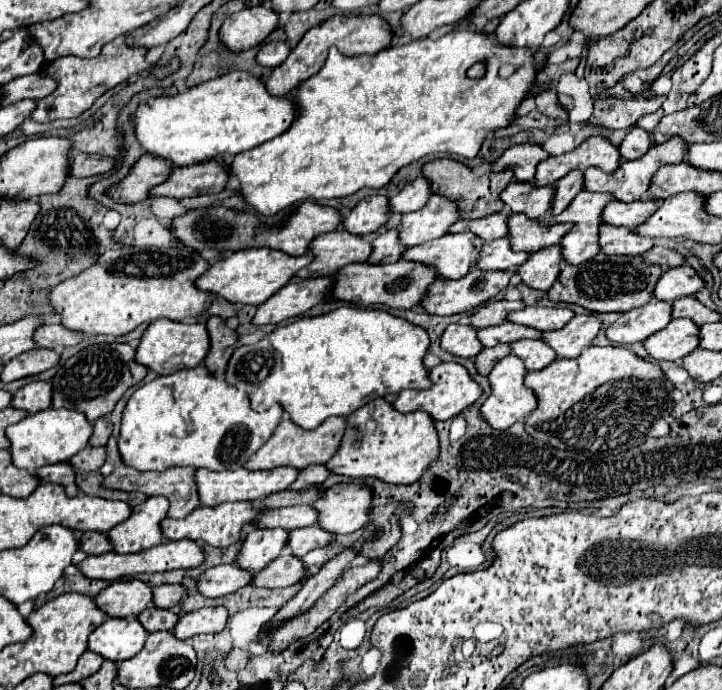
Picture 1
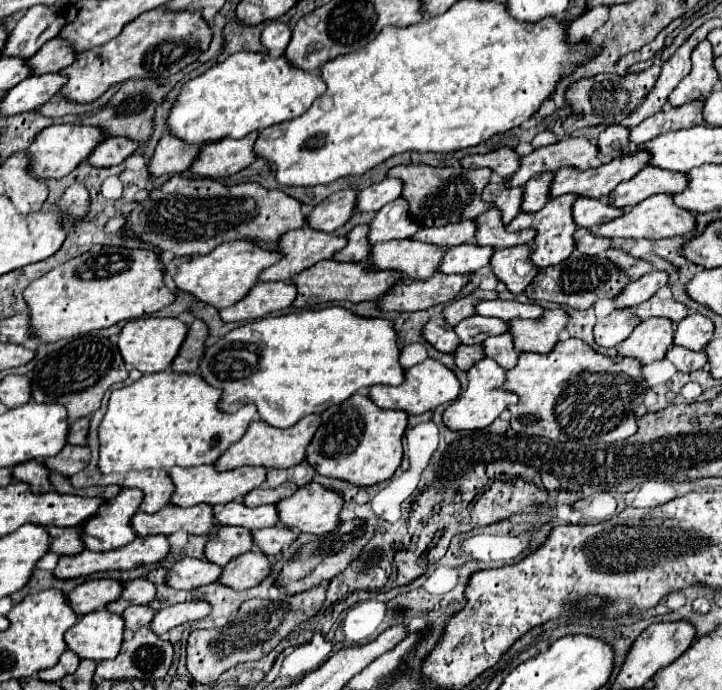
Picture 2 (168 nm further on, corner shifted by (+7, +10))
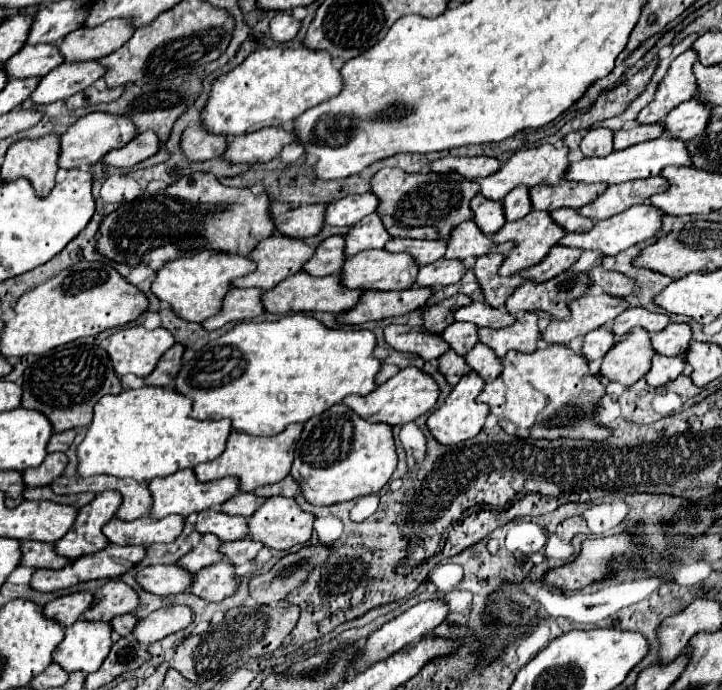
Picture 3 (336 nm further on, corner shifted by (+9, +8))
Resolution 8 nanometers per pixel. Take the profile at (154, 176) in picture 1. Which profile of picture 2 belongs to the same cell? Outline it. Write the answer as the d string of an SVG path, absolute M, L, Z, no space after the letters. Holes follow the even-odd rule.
M167 133L161 137L155 155L151 159L149 165L149 173L151 177L159 177L159 175L177 175L183 173L191 167L191 161L197 161L201 147L199 145L191 145L181 141L179 137Z

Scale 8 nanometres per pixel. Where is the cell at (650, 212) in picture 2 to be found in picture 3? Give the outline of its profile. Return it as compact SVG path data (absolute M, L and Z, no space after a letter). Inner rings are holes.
M643 203L643 205L635 205L629 207L627 211L613 215L609 219L603 221L595 221L595 227L587 233L567 233L559 245L567 245L567 247L579 247L579 249L601 249L603 255L617 255L619 251L637 245L641 241L647 241L651 237L657 237L663 229L663 211L657 211L657 207L653 207L651 203Z

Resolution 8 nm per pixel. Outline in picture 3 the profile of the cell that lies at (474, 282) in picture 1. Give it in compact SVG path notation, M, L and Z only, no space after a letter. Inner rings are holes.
M411 287L405 291L365 291L353 309L339 315L339 321L347 325L361 325L367 321L405 315L425 307L431 295L433 289L429 287Z

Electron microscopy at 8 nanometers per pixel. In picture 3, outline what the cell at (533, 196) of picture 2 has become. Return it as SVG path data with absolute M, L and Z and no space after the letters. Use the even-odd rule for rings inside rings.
M515 187L513 191L509 191L509 195L503 199L503 209L507 221L523 219L533 209L533 205L529 203L529 187Z

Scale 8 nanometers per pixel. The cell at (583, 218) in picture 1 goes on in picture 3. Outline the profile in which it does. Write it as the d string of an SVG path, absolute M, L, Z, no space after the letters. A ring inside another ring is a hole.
M531 211L529 215L525 215L523 219L519 221L513 221L513 223L505 223L491 239L495 243L505 243L505 241L515 241L517 247L505 257L499 273L501 275L513 275L521 269L527 269L527 267L533 267L537 263L541 263L545 259L545 255L549 255L549 251L559 243L559 239L565 237L565 229L561 229L561 225L553 223L551 219L551 213L549 211Z

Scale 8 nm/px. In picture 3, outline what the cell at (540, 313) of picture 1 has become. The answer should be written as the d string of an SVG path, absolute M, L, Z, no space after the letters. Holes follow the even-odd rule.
M471 303L467 307L459 307L455 311L455 321L469 321L479 327L505 327L515 323L515 315L505 311L505 307L489 307L487 303Z

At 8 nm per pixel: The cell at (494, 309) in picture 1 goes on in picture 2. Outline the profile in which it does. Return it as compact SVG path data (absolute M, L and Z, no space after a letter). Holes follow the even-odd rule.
M475 289L473 293L461 297L461 299L455 299L451 303L445 305L443 309L443 317L445 321L455 327L459 321L475 315L475 305L483 299L495 299L495 291L483 291L483 289Z

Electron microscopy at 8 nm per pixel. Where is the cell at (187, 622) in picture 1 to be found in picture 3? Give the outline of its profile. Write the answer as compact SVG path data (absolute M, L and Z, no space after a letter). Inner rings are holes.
M171 605L171 607L157 609L151 615L147 615L145 619L141 619L137 623L137 627L133 629L133 635L141 645L151 645L169 633L183 631L185 627L189 627L191 621L193 621L191 607Z

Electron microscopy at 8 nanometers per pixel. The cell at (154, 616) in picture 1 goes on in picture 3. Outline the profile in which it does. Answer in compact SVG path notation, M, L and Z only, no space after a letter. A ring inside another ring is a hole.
M125 613L125 615L119 615L119 617L115 617L113 621L111 621L111 627L113 627L113 631L115 633L119 633L121 637L127 637L127 635L131 635L131 631L133 631L133 627L137 625L137 617L133 615L133 613Z

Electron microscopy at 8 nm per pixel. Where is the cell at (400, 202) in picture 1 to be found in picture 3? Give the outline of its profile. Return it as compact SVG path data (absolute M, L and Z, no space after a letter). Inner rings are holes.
M371 191L363 195L347 195L335 203L329 203L325 213L325 223L327 225L355 225L365 215L371 215L373 211L377 211L377 207L379 207L379 199Z

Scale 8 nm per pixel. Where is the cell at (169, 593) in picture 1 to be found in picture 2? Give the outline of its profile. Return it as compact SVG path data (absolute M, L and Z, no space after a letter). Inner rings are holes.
M133 579L129 583L123 583L123 593L119 601L113 601L107 605L111 613L123 613L129 605L149 605L155 597L155 585L147 579Z

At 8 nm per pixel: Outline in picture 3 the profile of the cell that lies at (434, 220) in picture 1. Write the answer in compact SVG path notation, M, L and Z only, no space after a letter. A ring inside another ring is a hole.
M371 213L347 233L345 255L353 257L365 249L383 249L389 239L393 237L385 231L381 217L377 213Z

